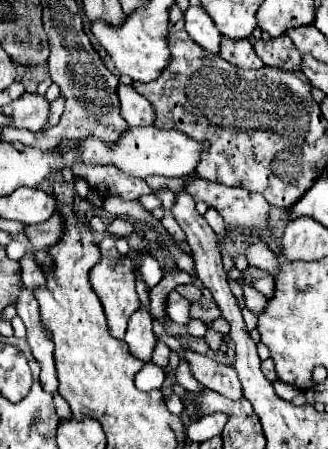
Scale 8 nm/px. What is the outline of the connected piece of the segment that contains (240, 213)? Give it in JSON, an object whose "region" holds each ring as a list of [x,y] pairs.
{"region":[[[192,178],[192,180],[186,184],[186,190],[196,198],[196,202],[198,202],[198,200],[204,200],[208,206],[214,206],[214,208],[222,214],[226,226],[240,228],[244,234],[248,234],[248,232],[258,232],[258,230],[260,230],[260,234],[268,238],[266,244],[278,254],[278,244],[274,242],[274,238],[270,236],[270,232],[266,230],[268,202],[262,198],[262,194],[248,192],[248,190],[244,190],[244,188],[230,188],[230,186],[224,186],[224,184],[218,184],[218,182],[206,182],[206,180],[202,180],[202,178]]]}

